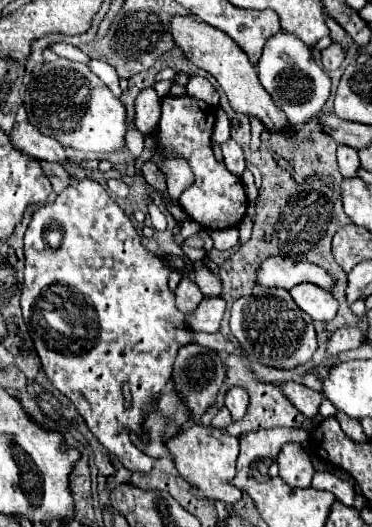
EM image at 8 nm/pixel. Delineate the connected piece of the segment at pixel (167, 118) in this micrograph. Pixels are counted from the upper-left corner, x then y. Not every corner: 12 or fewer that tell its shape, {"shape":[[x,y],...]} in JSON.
{"shape":[[161,98],[157,152],[185,158],[187,218],[207,230],[247,212],[241,180],[213,154],[215,108]]}

